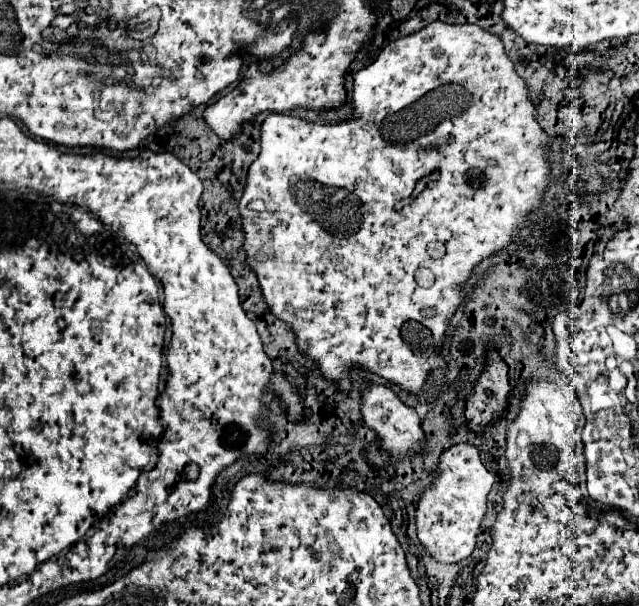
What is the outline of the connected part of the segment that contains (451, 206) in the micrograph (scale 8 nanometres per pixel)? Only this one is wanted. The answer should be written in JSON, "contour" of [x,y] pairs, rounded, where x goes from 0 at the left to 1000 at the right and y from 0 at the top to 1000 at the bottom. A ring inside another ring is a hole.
{"contour":[[[679,36],[667,46],[660,46],[657,53],[648,53],[642,59],[610,69],[595,86],[588,102],[579,106],[579,112],[570,112],[554,122],[551,172],[554,172],[554,195],[548,201],[526,205],[526,208],[513,208],[513,205],[501,208],[491,201],[476,201],[473,195],[463,195],[463,191],[444,191],[444,188],[423,188],[413,198],[410,228],[407,228],[410,251],[407,251],[404,264],[388,281],[388,300],[382,310],[382,323],[376,330],[376,353],[379,353],[379,366],[382,366],[382,389],[385,389],[382,413],[388,419],[388,439],[404,452],[404,465],[407,465],[413,495],[423,505],[423,512],[438,528],[444,528],[448,535],[457,538],[457,545],[463,548],[463,558],[466,558],[466,574],[473,581],[479,581],[488,594],[498,597],[507,624],[529,630],[532,647],[548,644],[548,627],[545,627],[541,614],[551,601],[570,604],[579,614],[595,617],[607,630],[626,634],[638,647],[657,647],[673,611],[679,604],[698,604],[692,587],[682,581],[692,578],[701,531],[726,488],[726,482],[720,475],[723,465],[732,462],[739,442],[751,429],[776,419],[782,409],[789,409],[795,399],[801,399],[801,389],[808,386],[808,380],[814,380],[823,370],[823,353],[839,347],[839,340],[848,337],[848,317],[854,314],[854,304],[861,300],[861,281],[854,271],[858,224],[839,201],[839,178],[826,162],[823,135],[804,119],[804,106],[792,92],[782,59],[776,59],[745,40]],[[676,284],[689,284],[689,297],[673,300],[670,310],[660,320],[654,320],[642,340],[617,347],[620,333],[638,327],[648,317],[651,300]],[[535,314],[541,314],[554,323],[535,323]],[[401,330],[413,333],[410,350],[388,343],[388,333],[401,333]],[[673,396],[692,396],[698,403],[695,426],[679,429],[667,416],[667,406]],[[660,439],[673,442],[682,455],[682,465],[673,475],[657,475],[648,462],[648,449]],[[670,508],[682,512],[676,525],[667,525],[660,518]]]}

